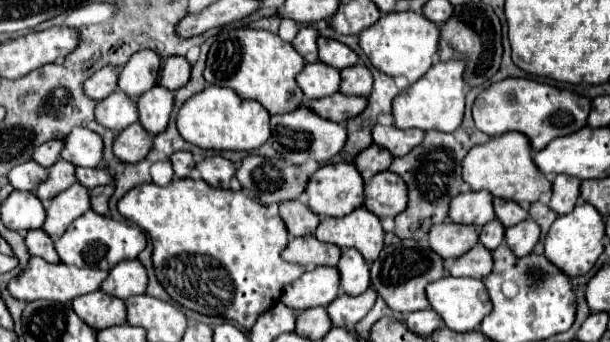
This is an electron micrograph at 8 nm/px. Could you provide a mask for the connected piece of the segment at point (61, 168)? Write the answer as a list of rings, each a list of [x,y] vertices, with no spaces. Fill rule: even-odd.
[[[58,160],[54,166],[48,168],[48,180],[42,182],[38,188],[36,188],[36,196],[48,204],[56,194],[60,194],[62,190],[68,190],[68,186],[72,186],[76,182],[76,176],[74,176],[74,168],[70,162],[64,162],[64,160]]]

